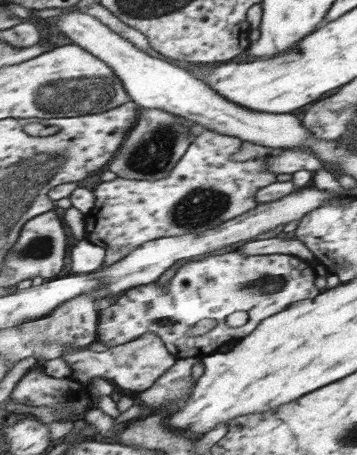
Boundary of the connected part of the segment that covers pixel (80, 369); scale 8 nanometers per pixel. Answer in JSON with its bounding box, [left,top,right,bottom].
[62,332,176,393]

